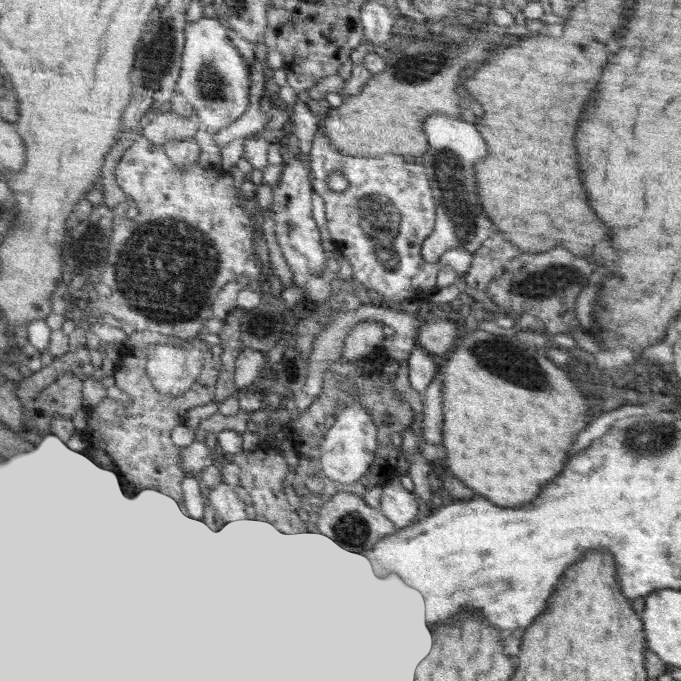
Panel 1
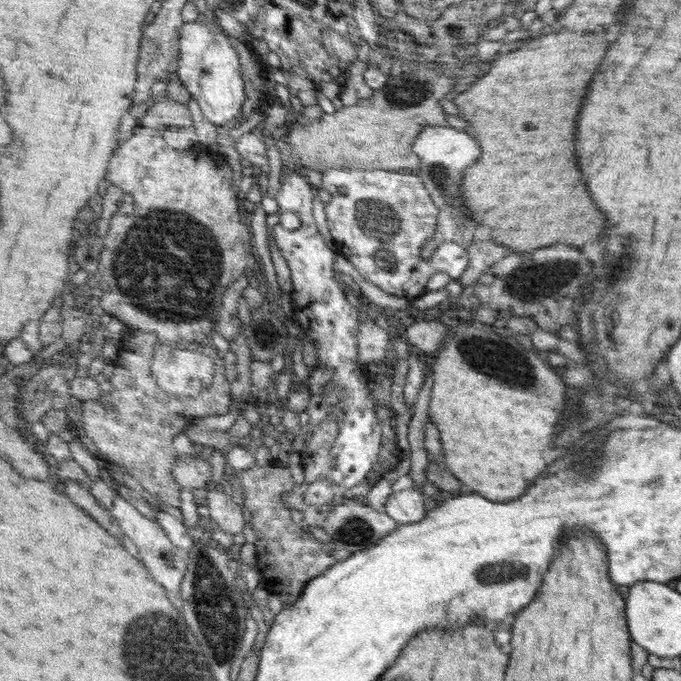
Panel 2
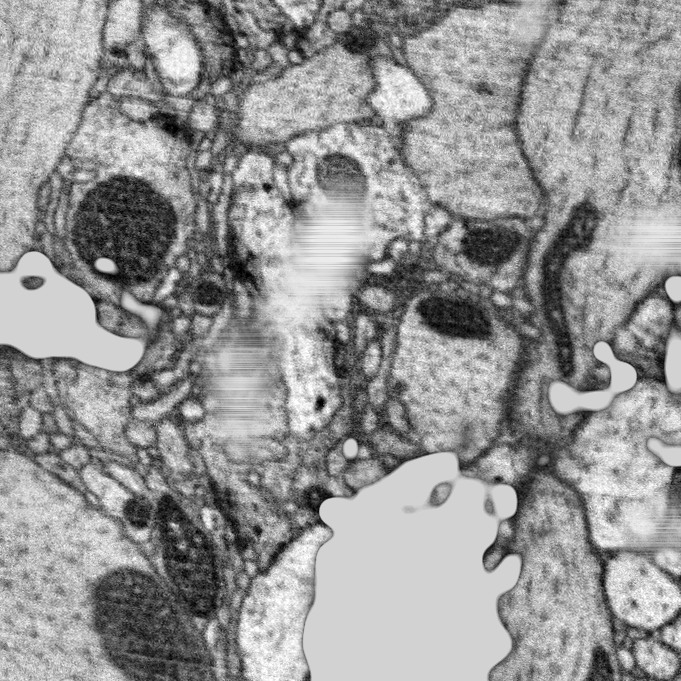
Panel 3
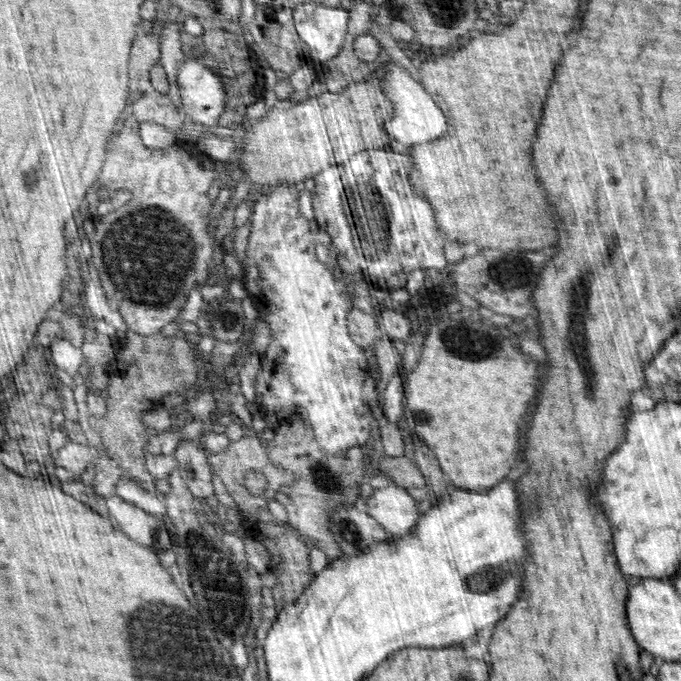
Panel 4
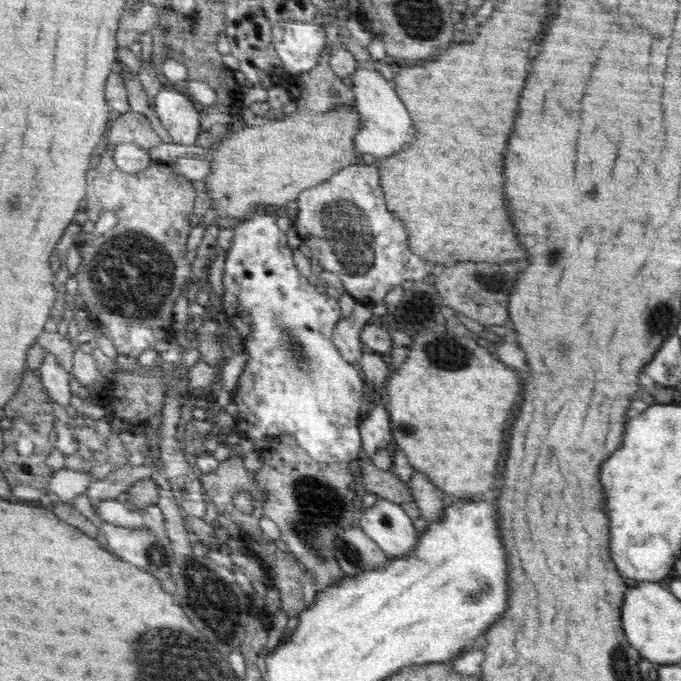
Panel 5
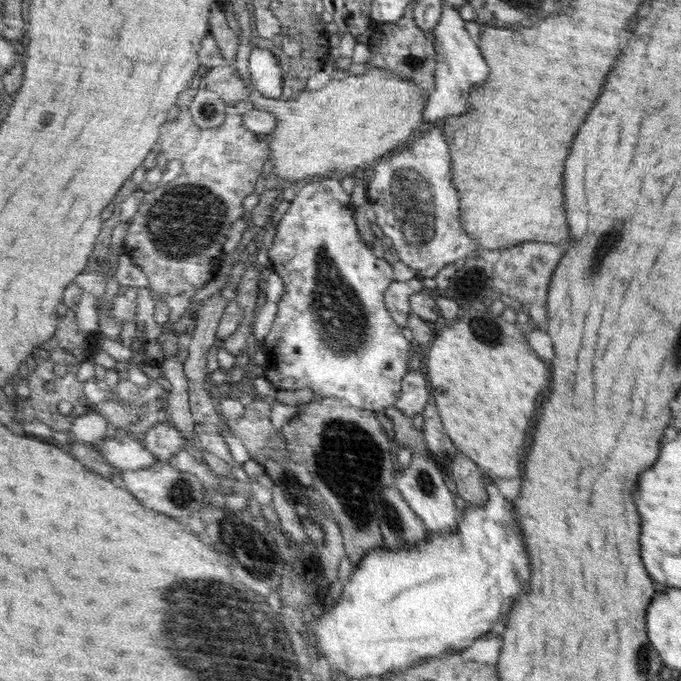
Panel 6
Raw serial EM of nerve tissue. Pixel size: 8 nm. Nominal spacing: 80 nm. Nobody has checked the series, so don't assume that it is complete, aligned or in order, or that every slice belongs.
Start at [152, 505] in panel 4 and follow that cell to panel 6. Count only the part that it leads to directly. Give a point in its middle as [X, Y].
[123, 452]

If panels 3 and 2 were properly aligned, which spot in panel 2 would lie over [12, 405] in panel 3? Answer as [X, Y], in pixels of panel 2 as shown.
[36, 428]

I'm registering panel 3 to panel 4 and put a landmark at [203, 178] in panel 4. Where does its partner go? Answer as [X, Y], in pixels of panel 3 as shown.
[179, 151]

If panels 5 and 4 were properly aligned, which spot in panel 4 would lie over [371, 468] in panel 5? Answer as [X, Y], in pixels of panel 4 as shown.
[380, 455]

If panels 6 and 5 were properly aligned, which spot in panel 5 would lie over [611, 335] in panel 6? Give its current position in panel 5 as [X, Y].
[577, 334]

